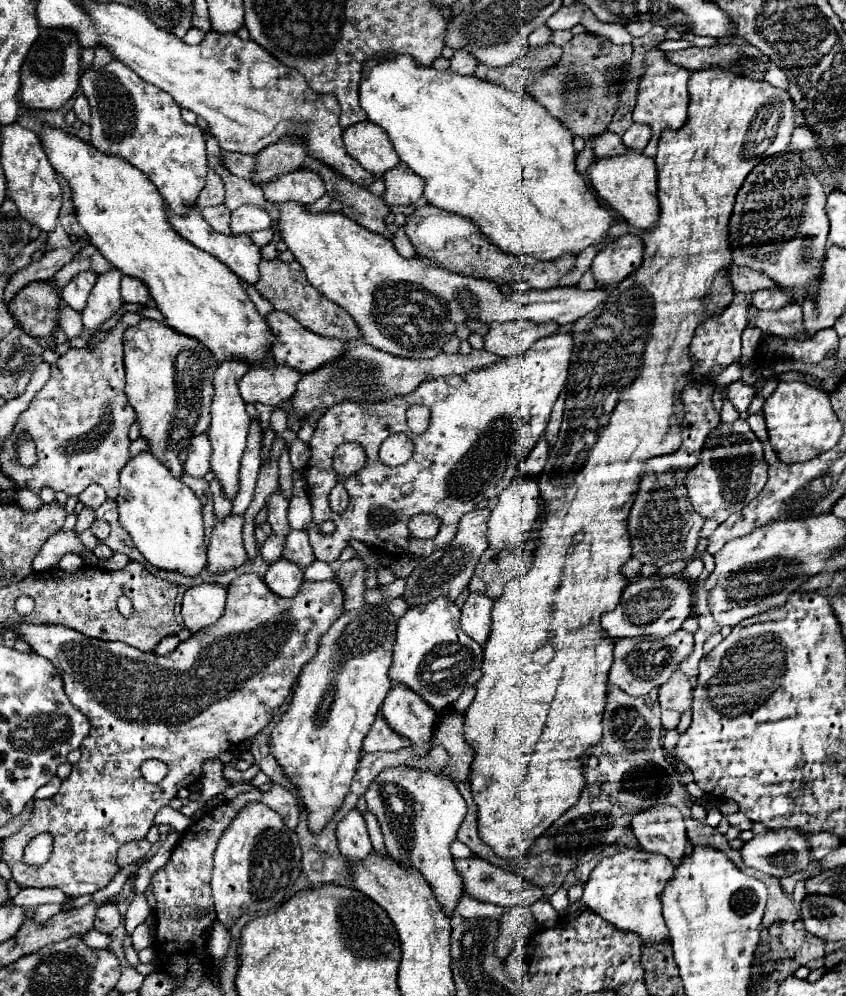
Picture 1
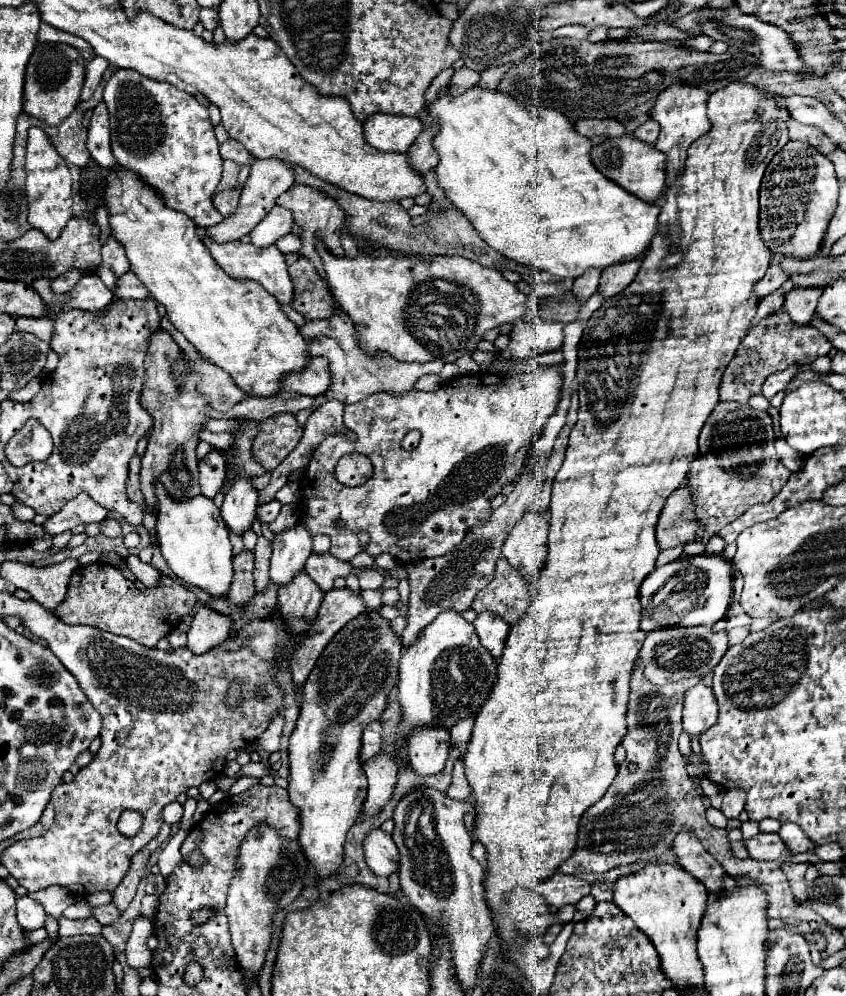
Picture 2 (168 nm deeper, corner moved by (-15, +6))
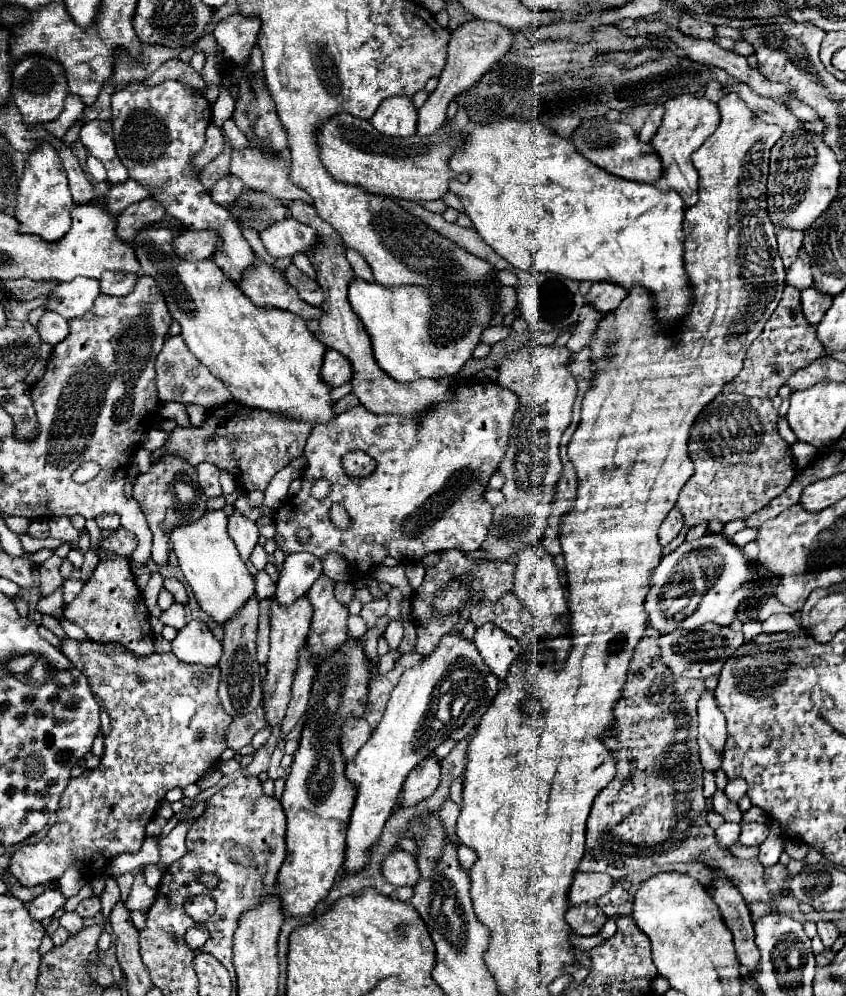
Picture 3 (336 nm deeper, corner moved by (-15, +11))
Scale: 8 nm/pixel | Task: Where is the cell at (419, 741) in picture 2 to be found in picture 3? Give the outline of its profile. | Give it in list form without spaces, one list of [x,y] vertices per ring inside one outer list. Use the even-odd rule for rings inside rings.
[[[427,755],[405,779],[401,805],[415,805],[417,801],[429,797],[439,785],[439,773],[439,759],[435,759],[435,755]]]

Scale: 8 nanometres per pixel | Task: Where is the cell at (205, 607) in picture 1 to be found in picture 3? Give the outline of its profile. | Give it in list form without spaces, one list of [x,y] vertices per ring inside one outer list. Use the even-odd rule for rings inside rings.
[[[191,619],[173,639],[173,653],[185,663],[217,665],[223,655],[221,641],[201,619]]]

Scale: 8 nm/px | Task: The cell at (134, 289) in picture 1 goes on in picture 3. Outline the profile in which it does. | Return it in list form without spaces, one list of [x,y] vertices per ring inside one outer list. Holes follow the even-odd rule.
[[[107,271],[99,279],[103,293],[107,295],[129,295],[137,283],[137,273],[123,273],[123,271]]]

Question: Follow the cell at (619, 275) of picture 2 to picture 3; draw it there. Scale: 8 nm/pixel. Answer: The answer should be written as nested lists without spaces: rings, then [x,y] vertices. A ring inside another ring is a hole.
[[[595,281],[591,285],[591,291],[587,293],[585,301],[591,303],[597,311],[607,313],[607,311],[615,309],[615,305],[619,305],[619,301],[623,301],[625,295],[627,295],[627,289],[621,285],[615,285],[611,281]]]

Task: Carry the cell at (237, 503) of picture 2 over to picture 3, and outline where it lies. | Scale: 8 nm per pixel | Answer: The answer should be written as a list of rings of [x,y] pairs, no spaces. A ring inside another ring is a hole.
[[[233,509],[233,515],[229,515],[229,533],[231,533],[231,539],[235,541],[235,547],[239,549],[241,557],[247,561],[259,539],[257,525],[251,519],[247,519],[241,511]]]

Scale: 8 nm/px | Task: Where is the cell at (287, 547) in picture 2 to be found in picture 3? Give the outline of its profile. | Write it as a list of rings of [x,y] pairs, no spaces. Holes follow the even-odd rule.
[[[299,551],[299,553],[289,553],[285,557],[279,581],[277,581],[277,601],[281,605],[289,605],[297,597],[305,595],[307,589],[311,589],[313,581],[321,575],[321,559]]]

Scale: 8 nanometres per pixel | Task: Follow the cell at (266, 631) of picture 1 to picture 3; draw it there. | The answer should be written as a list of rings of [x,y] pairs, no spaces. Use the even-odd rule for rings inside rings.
[[[61,639],[61,651],[63,655],[89,679],[89,687],[93,691],[93,695],[101,701],[97,701],[101,705],[101,733],[105,737],[105,751],[101,757],[101,765],[97,769],[85,769],[77,779],[69,779],[65,791],[61,793],[59,799],[59,809],[57,809],[57,823],[53,823],[49,827],[49,833],[45,835],[45,839],[41,839],[39,843],[33,845],[17,845],[17,849],[11,853],[11,863],[9,863],[9,871],[21,881],[21,885],[25,887],[35,887],[35,885],[47,885],[47,883],[55,883],[63,877],[63,873],[71,867],[81,867],[81,869],[91,869],[95,867],[95,873],[99,873],[101,869],[105,869],[113,857],[117,857],[119,853],[137,853],[145,841],[145,827],[147,823],[155,817],[155,809],[159,807],[159,803],[165,799],[167,791],[171,791],[173,787],[185,787],[189,783],[197,783],[209,769],[213,769],[219,759],[221,753],[227,749],[227,739],[225,733],[231,725],[231,717],[223,711],[219,697],[217,697],[217,685],[219,685],[219,667],[205,667],[205,665],[197,665],[197,663],[183,663],[175,657],[175,653],[153,653],[147,657],[139,657],[133,651],[129,651],[125,645],[119,643],[99,643],[99,641],[77,641],[77,639]]]

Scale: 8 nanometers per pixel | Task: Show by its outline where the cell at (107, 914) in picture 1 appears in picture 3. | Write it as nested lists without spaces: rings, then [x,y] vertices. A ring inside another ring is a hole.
[[[99,897],[83,899],[83,901],[77,905],[75,911],[77,911],[79,917],[83,917],[83,919],[87,919],[87,917],[97,917],[97,915],[101,913],[101,899],[99,899]]]

